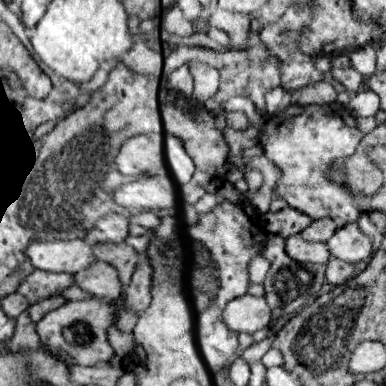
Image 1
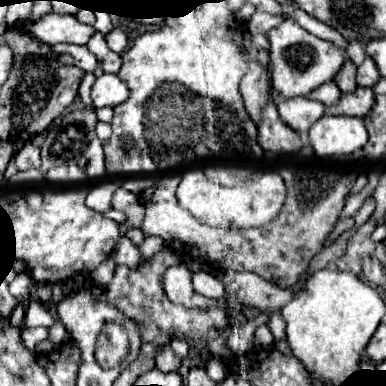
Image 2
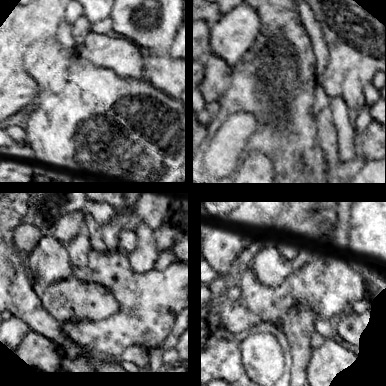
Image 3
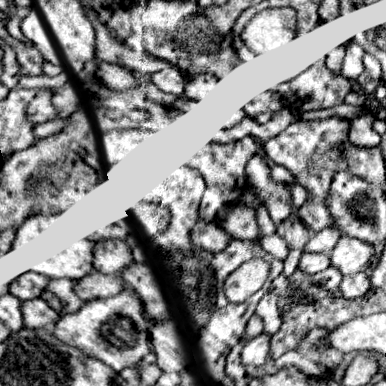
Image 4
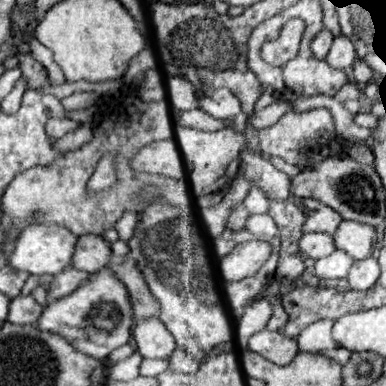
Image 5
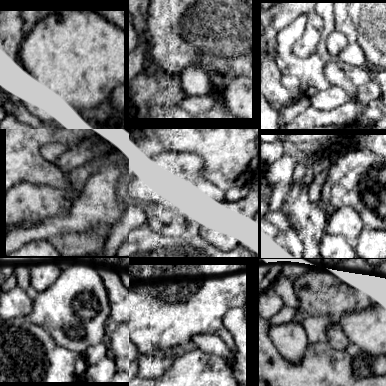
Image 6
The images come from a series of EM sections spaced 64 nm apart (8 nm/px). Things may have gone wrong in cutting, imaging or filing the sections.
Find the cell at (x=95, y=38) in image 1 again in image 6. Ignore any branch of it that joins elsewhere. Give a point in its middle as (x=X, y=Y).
(x=76, y=58)

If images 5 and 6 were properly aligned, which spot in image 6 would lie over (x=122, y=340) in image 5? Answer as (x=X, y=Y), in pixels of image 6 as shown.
(x=96, y=336)

